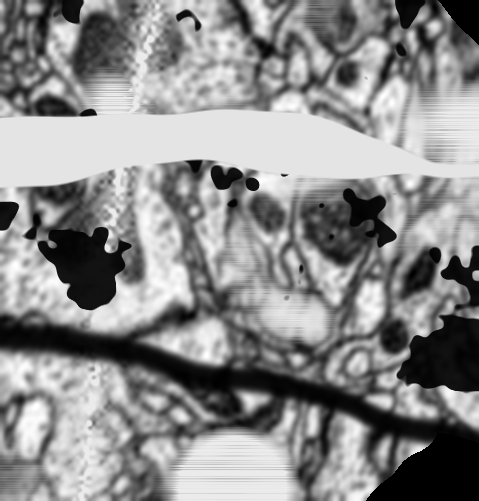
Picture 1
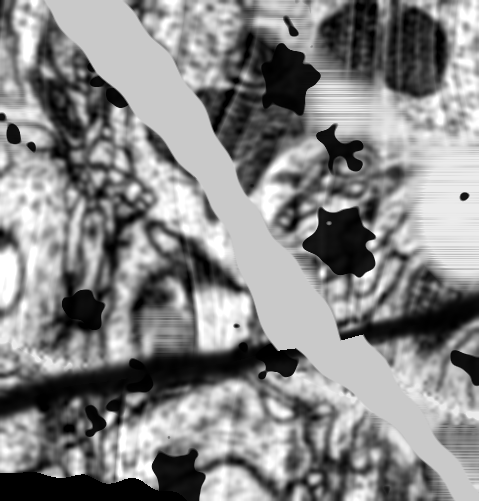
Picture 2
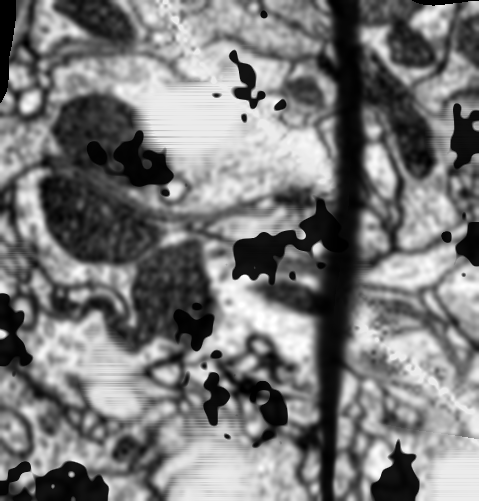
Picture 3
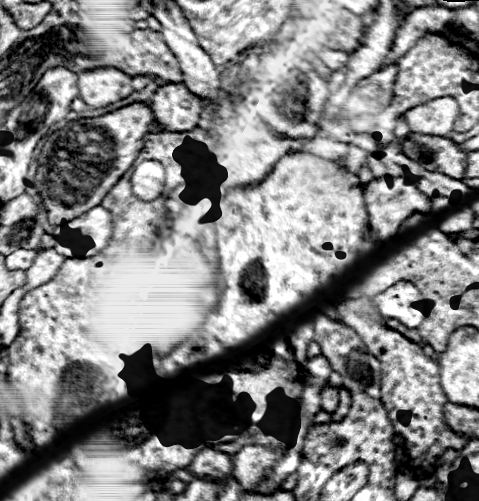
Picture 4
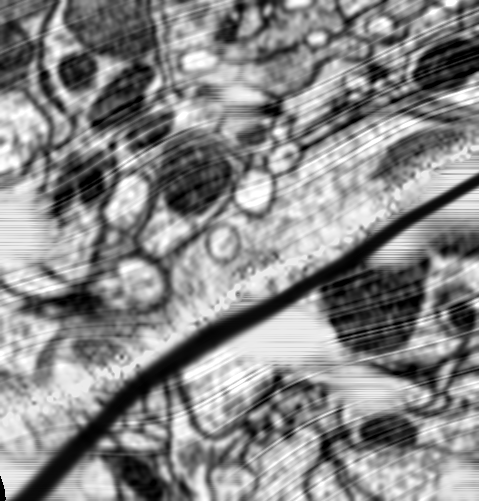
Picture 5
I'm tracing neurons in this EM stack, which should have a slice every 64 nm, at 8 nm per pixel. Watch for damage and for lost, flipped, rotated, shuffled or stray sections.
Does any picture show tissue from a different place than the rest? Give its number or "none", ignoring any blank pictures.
none

